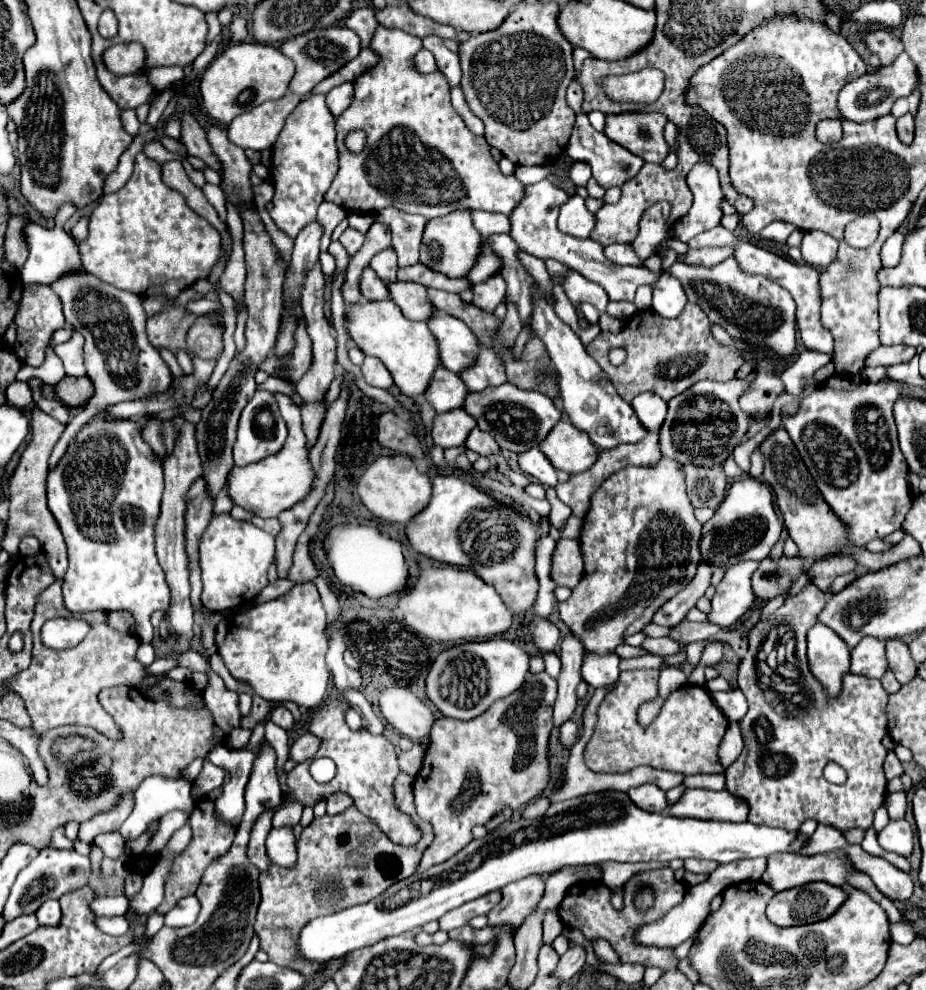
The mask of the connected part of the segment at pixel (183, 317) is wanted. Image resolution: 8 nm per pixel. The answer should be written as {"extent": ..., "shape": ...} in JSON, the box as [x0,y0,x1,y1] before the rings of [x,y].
{"extent":[147,308,195,352],"shape":[[[167,308],[161,314],[147,318],[147,336],[155,346],[165,346],[171,352],[185,348],[187,328],[195,322],[195,316],[187,316],[185,308]]]}

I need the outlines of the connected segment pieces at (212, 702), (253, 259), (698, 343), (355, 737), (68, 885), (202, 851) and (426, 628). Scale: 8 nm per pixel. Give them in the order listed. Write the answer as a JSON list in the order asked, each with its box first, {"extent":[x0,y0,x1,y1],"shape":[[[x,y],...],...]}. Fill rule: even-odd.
[{"extent":[203,670,241,734],"shape":[[[207,670],[207,688],[203,690],[203,698],[207,708],[211,710],[215,724],[229,734],[231,730],[241,726],[241,710],[239,710],[239,696],[233,690],[227,690],[225,682],[213,672]]]},{"extent":[195,210,285,500],"shape":[[[245,210],[243,214],[245,224],[245,264],[247,264],[247,280],[245,280],[245,304],[247,304],[247,324],[245,324],[245,348],[239,356],[235,356],[211,394],[211,402],[201,410],[201,420],[197,424],[195,440],[199,446],[199,456],[203,464],[203,480],[207,484],[207,494],[215,500],[219,490],[225,484],[227,472],[233,468],[231,448],[235,442],[235,428],[241,416],[241,410],[251,400],[257,390],[255,374],[259,366],[267,360],[271,352],[271,344],[275,344],[275,332],[279,330],[279,312],[283,308],[283,268],[285,264],[279,258],[277,248],[273,246],[269,234],[263,228],[263,222],[255,210]]]},{"extent":[587,302,745,402],"shape":[[[689,302],[683,308],[683,312],[673,320],[661,318],[653,310],[635,312],[635,316],[625,324],[623,332],[619,332],[617,336],[611,334],[597,336],[587,346],[587,352],[603,368],[603,372],[615,384],[623,400],[631,402],[637,394],[647,390],[655,392],[663,400],[671,400],[703,378],[717,382],[731,380],[743,364],[745,344],[737,344],[737,352],[719,346],[711,334],[707,316],[703,316],[697,304]],[[617,346],[627,350],[627,360],[621,366],[613,366],[609,362],[609,350]]]},{"extent":[283,700,421,846],"shape":[[[339,700],[337,704],[325,704],[323,708],[319,708],[313,714],[313,718],[309,722],[309,732],[313,736],[303,734],[289,746],[289,760],[293,760],[293,762],[305,760],[305,762],[297,764],[287,774],[289,792],[283,794],[283,798],[297,800],[303,806],[315,806],[321,798],[329,798],[335,792],[347,792],[353,798],[353,806],[361,814],[365,814],[369,820],[373,820],[389,836],[389,840],[395,840],[395,844],[401,844],[401,846],[415,846],[421,840],[421,830],[411,820],[409,814],[401,812],[395,806],[393,782],[395,782],[397,774],[401,772],[397,754],[395,754],[395,746],[385,736],[375,736],[367,728],[351,730],[343,718],[343,712],[349,706],[351,704],[345,700]],[[315,736],[321,740],[321,746]],[[315,752],[317,752],[317,756],[327,756],[337,764],[337,776],[329,784],[317,784],[309,774],[309,764],[311,764],[309,758],[313,758]]]},{"extent":[3,848,91,922],"shape":[[[45,848],[39,852],[39,856],[19,872],[9,900],[5,904],[3,910],[3,918],[7,922],[15,920],[21,914],[33,914],[45,900],[53,898],[61,898],[65,892],[77,890],[81,886],[85,886],[89,882],[91,876],[91,860],[87,856],[77,854],[75,850],[57,850],[57,848]]]},{"extent":[157,804,235,912],"shape":[[[209,804],[209,806],[197,806],[195,808],[195,816],[191,816],[191,828],[193,828],[193,840],[185,848],[185,852],[175,860],[175,864],[173,864],[169,876],[167,876],[167,882],[165,882],[165,900],[157,908],[159,912],[169,912],[181,898],[191,896],[193,892],[197,892],[197,888],[201,884],[201,878],[205,874],[205,868],[213,860],[217,860],[219,856],[227,854],[229,848],[231,848],[231,844],[233,844],[235,832],[231,832],[231,828],[227,828],[225,824],[219,824],[213,818],[213,804]]]},{"extent":[397,566,511,642],"shape":[[[455,566],[421,568],[417,582],[399,594],[397,608],[403,612],[411,628],[439,642],[485,640],[505,632],[511,626],[511,612],[495,588],[479,580],[479,576],[471,570],[461,570]]]}]

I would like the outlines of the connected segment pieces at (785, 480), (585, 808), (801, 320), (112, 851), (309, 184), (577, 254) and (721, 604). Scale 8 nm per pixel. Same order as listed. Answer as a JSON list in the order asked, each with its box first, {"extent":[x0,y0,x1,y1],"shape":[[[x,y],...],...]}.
[{"extent":[759,428,845,558],"shape":[[[777,428],[771,436],[767,436],[759,450],[765,458],[765,472],[763,480],[773,488],[777,496],[777,506],[785,518],[785,528],[789,530],[791,540],[799,546],[799,552],[807,558],[821,558],[829,554],[831,550],[837,550],[845,544],[845,528],[839,524],[835,514],[827,508],[823,496],[819,494],[811,474],[807,472],[803,460],[797,454],[797,448],[793,446],[793,440],[783,428]]]},{"extent":[299,790,809,962],"shape":[[[603,790],[579,798],[555,802],[545,816],[535,820],[511,818],[485,838],[469,842],[459,854],[435,868],[417,872],[415,876],[395,882],[381,896],[367,904],[351,906],[341,912],[311,920],[299,938],[299,954],[307,960],[327,962],[341,958],[357,948],[371,946],[383,938],[421,928],[431,920],[439,920],[453,908],[475,900],[487,892],[501,890],[509,882],[529,874],[549,874],[571,864],[613,862],[671,862],[673,858],[705,858],[729,864],[741,858],[769,856],[779,852],[799,854],[809,844],[803,832],[783,828],[757,826],[751,822],[715,822],[695,818],[675,818],[669,814],[645,812],[633,804],[625,792]]]},{"extent":[689,224,833,352],"shape":[[[721,224],[713,230],[705,231],[697,238],[693,238],[689,242],[689,248],[721,248],[721,246],[731,246],[733,248],[733,258],[735,262],[739,264],[739,268],[745,272],[745,274],[761,274],[773,282],[777,282],[779,286],[783,286],[795,300],[797,304],[797,328],[799,328],[799,334],[801,334],[801,340],[805,344],[805,348],[809,350],[815,350],[815,352],[831,352],[833,350],[833,338],[831,334],[823,328],[821,324],[821,318],[819,318],[819,310],[821,310],[821,286],[819,286],[819,270],[817,268],[811,268],[807,264],[795,264],[791,260],[785,260],[769,250],[763,250],[759,246],[753,246],[753,244],[747,244],[743,240],[739,240],[733,232],[729,232],[727,228],[723,228]]]},{"extent":[95,832,125,858],"shape":[[[105,832],[105,834],[99,834],[95,838],[95,844],[103,850],[105,856],[111,856],[111,858],[119,858],[123,854],[123,844],[125,840],[119,836],[119,832]]]},{"extent":[269,94,337,238],"shape":[[[325,94],[307,96],[287,118],[279,140],[273,146],[271,176],[275,184],[273,210],[269,212],[275,224],[295,238],[307,224],[315,222],[317,208],[323,202],[323,192],[329,188],[337,164],[335,148],[335,118],[325,104]]]},{"extent":[511,180,659,302],"shape":[[[547,180],[527,186],[523,202],[511,214],[511,236],[513,236],[513,240],[525,252],[529,252],[529,254],[533,254],[537,258],[559,260],[561,264],[565,264],[565,266],[573,268],[575,272],[583,274],[585,278],[589,278],[591,282],[603,286],[605,292],[607,292],[607,296],[609,296],[609,300],[613,300],[613,302],[617,302],[617,300],[621,300],[621,302],[633,302],[637,286],[641,286],[641,284],[653,284],[659,278],[659,274],[649,272],[645,266],[643,268],[635,268],[635,266],[619,266],[615,262],[609,262],[603,256],[601,244],[595,244],[595,240],[591,238],[575,238],[574,236],[561,234],[557,230],[557,216],[559,216],[561,206],[567,200],[569,200],[569,196],[563,190],[555,188]]]},{"extent":[709,561,758,628],"shape":[[[745,561],[727,570],[711,600],[709,622],[731,628],[741,622],[749,610],[755,608],[757,596],[751,588],[751,574],[755,567],[758,567],[757,562]]]}]

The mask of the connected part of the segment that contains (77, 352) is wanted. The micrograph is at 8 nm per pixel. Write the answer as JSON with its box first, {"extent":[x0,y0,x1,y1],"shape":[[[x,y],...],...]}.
{"extent":[55,324,85,376],"shape":[[[69,324],[65,328],[71,330],[71,338],[67,342],[63,342],[63,344],[57,344],[55,352],[63,360],[67,374],[85,376],[85,368],[83,368],[83,336],[81,336],[81,332],[69,328]]]}

